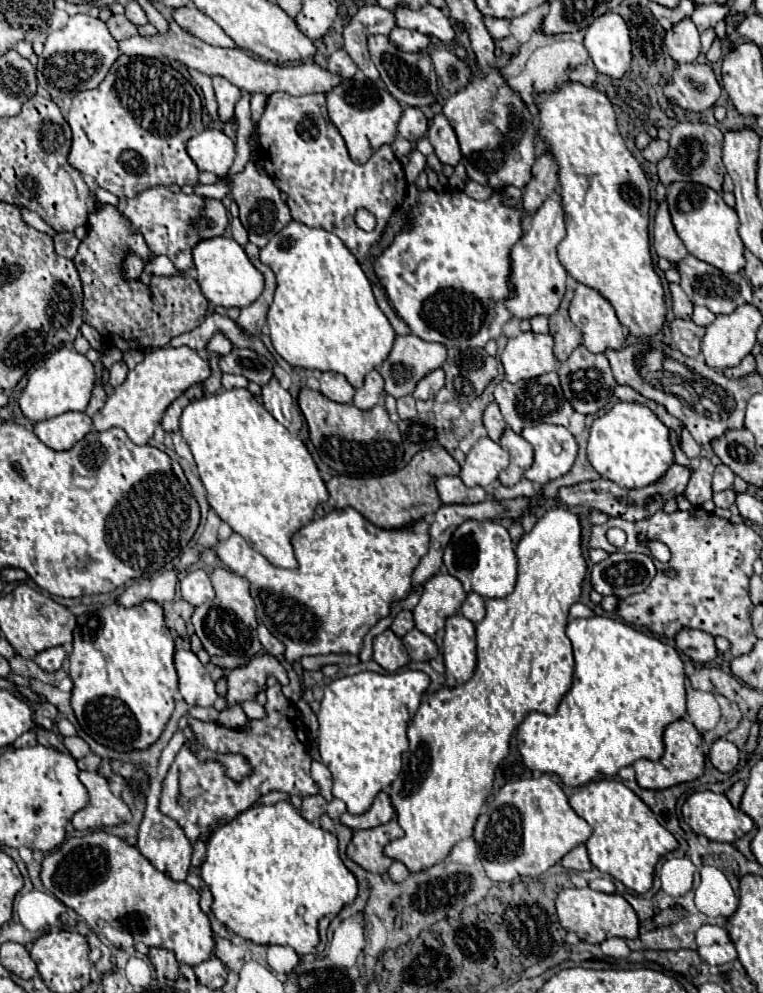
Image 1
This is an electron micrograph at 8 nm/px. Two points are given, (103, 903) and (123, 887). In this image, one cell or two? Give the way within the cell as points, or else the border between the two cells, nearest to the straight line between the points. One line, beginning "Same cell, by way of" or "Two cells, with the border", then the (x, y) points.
Same cell, by way of (105, 904)

